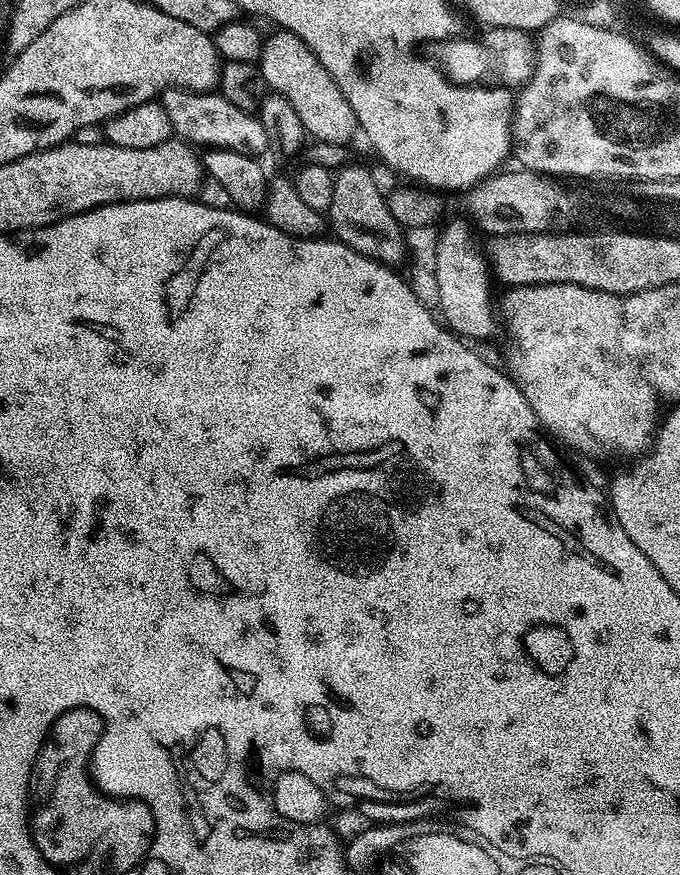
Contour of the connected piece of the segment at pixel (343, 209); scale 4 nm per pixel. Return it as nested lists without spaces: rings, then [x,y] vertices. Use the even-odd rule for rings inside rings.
[[[348,166],[340,172],[338,170],[335,178],[333,201],[326,213],[335,239],[380,264],[398,266],[398,263],[404,262],[408,252],[404,243],[404,230],[389,210],[387,197],[383,191],[380,192],[371,172],[362,166]]]

